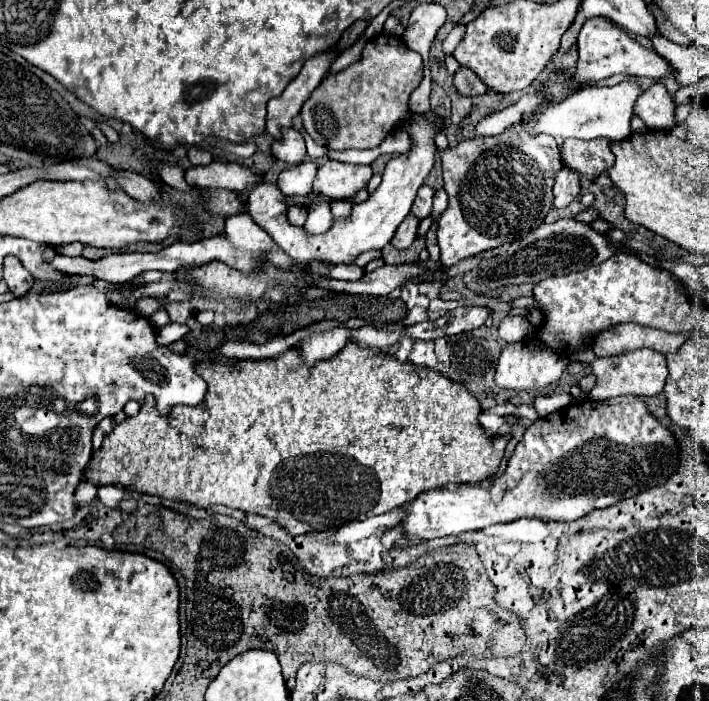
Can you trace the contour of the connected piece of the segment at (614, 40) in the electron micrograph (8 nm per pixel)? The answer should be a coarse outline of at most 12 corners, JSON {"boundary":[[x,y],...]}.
{"boundary":[[606,18],[578,34],[574,78],[584,86],[630,74],[664,82],[676,72]]}

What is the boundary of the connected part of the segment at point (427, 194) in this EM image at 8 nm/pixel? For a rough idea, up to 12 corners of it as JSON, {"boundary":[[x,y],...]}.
{"boundary":[[428,184],[418,190],[412,214],[430,216],[434,192]]}

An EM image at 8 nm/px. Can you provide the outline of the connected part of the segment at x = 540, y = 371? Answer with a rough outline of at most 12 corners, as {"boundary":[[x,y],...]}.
{"boundary":[[526,342],[506,344],[496,364],[500,388],[540,388],[568,358]]}

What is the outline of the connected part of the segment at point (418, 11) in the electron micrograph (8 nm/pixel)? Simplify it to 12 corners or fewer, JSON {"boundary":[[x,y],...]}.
{"boundary":[[418,4],[404,42],[428,66],[428,50],[446,22],[446,8]]}

